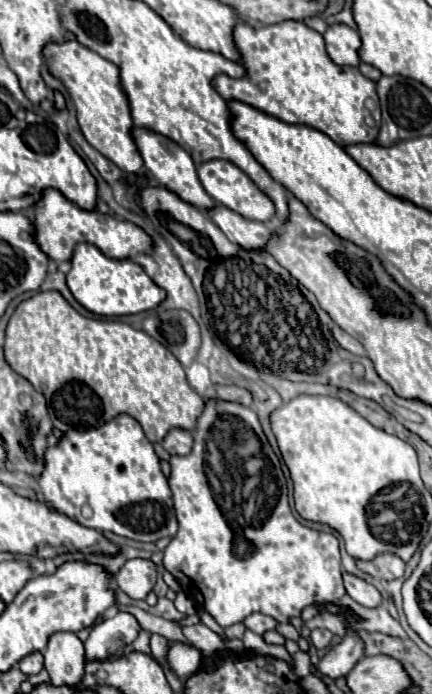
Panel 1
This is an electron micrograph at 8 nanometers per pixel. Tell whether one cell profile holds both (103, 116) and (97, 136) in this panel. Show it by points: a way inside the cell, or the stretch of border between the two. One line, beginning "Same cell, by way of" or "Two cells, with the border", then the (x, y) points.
Same cell, by way of (99, 119), (102, 133)

